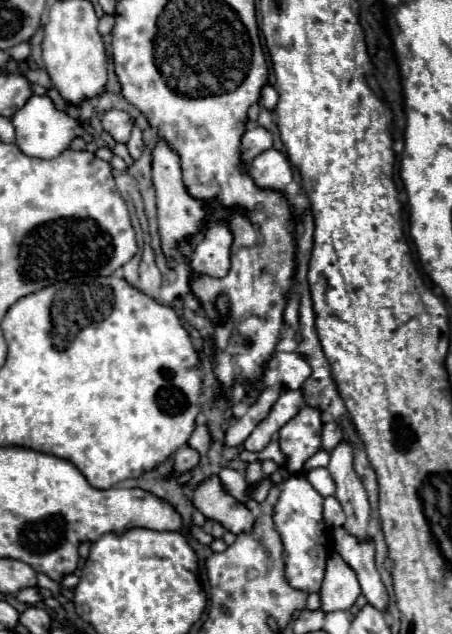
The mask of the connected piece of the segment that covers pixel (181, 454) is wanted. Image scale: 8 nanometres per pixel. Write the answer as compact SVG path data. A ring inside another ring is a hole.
M181 446L175 454L173 454L173 460L175 460L175 474L183 474L191 468L195 468L199 464L199 452L191 446Z

